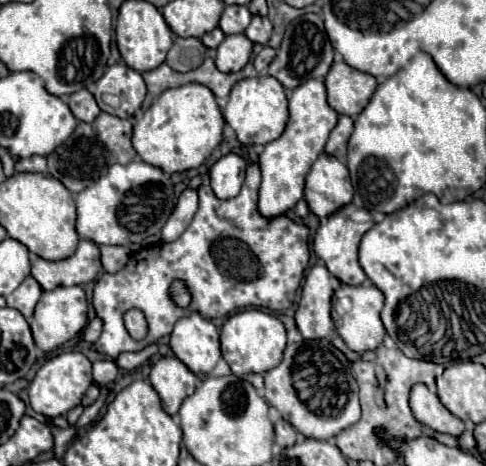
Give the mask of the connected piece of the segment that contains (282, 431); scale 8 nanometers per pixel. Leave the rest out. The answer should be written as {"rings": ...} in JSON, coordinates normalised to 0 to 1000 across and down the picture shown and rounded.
{"rings":[[[570,899],[566,903],[566,951],[574,959],[599,959],[611,946],[611,925],[603,921],[599,908],[591,908],[586,899]]]}

